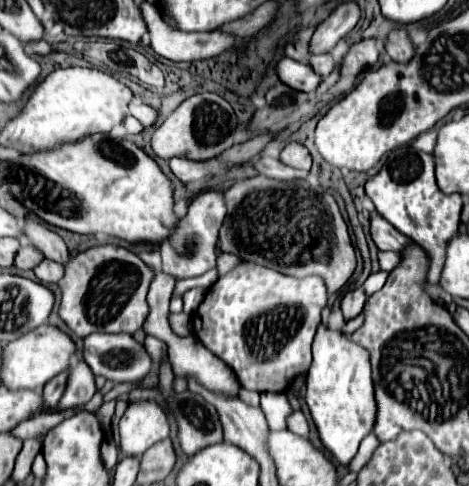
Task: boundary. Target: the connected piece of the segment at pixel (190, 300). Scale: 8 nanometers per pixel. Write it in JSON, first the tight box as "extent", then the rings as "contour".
{"extent":[182,287,206,315],"contour":[[[196,287],[196,289],[186,291],[186,293],[184,293],[184,297],[182,297],[183,312],[188,315],[193,314],[198,309],[198,305],[202,303],[204,295],[206,295],[206,289],[204,289],[204,287]]]}

